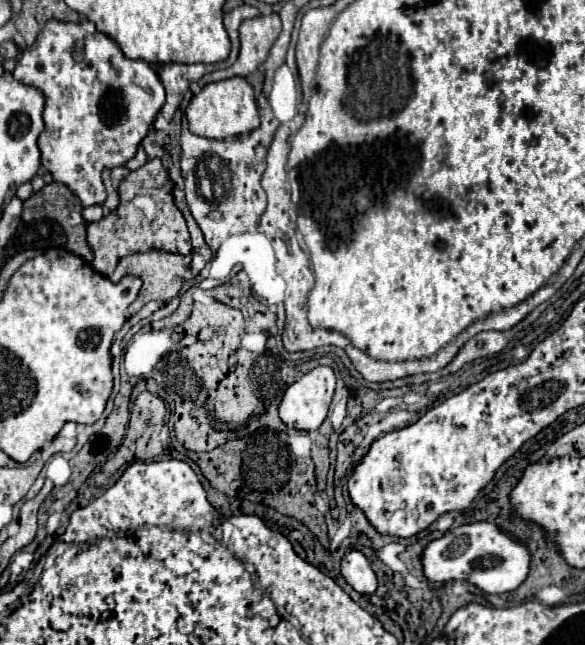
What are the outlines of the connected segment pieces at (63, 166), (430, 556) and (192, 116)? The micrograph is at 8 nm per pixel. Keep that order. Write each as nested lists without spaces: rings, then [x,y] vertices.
[[[48,21],[30,49],[22,51],[14,79],[44,93],[44,131],[38,137],[44,169],[78,195],[82,205],[104,203],[104,167],[126,165],[164,105],[164,87],[146,61],[128,59],[92,21]]]
[[[492,523],[462,525],[458,527],[458,535],[456,531],[450,531],[440,539],[430,541],[426,549],[420,553],[420,561],[428,581],[446,583],[462,579],[476,585],[484,593],[498,593],[498,595],[514,591],[526,579],[530,569],[528,549],[522,543],[512,541]]]
[[[230,77],[224,81],[208,83],[186,107],[188,111],[188,127],[196,135],[204,135],[210,139],[224,139],[230,135],[250,133],[260,127],[258,105],[254,99],[252,85],[244,77]]]

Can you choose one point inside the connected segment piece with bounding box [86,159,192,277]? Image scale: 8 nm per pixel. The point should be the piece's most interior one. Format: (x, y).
(133, 227)

